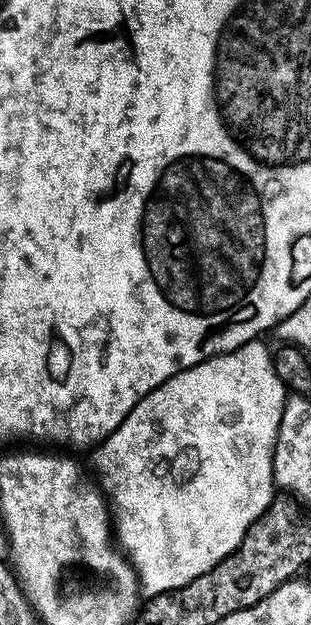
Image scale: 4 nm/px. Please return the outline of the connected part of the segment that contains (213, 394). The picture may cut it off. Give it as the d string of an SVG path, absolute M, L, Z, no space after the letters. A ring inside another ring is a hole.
M251 339L249 343L238 349L216 355L213 359L207 359L190 369L174 373L174 377L162 381L162 385L146 393L146 397L142 397L142 401L138 401L138 405L130 409L122 425L118 425L118 429L114 429L114 433L110 433L110 437L106 437L104 442L95 448L96 471L100 474L98 483L106 492L111 506L115 508L114 538L120 550L128 556L128 562L135 568L145 596L151 597L167 591L177 591L179 587L185 587L187 583L194 581L194 577L202 577L202 573L214 569L218 561L222 561L230 552L238 549L250 525L254 525L254 521L258 521L261 513L271 505L274 498L272 462L274 461L275 442L278 441L279 425L282 422L285 398L286 384L278 377L273 352L270 347L268 351L264 341Z

